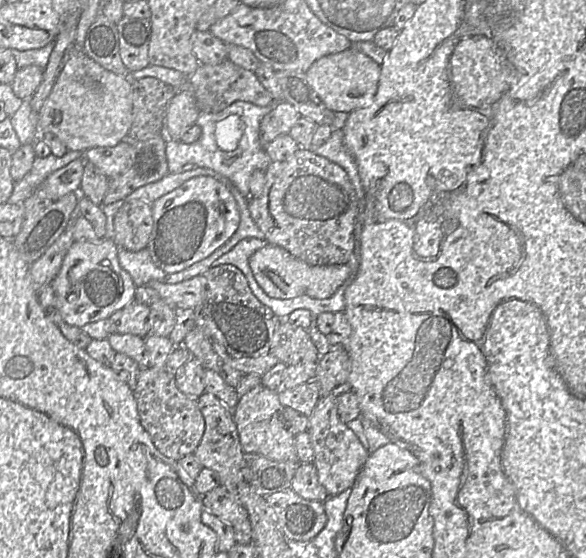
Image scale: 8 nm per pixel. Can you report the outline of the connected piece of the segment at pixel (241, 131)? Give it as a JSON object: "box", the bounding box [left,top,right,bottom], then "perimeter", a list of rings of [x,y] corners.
{"box":[166,101,275,197],"perimeter":[[[236,101],[216,113],[200,113],[195,124],[201,128],[201,136],[194,143],[186,144],[180,140],[166,138],[166,157],[169,173],[179,173],[192,170],[195,167],[208,168],[216,171],[244,196],[249,197],[250,177],[255,170],[266,170],[272,162],[265,149],[260,144],[260,122],[263,117],[275,107],[275,101],[268,106],[257,106],[250,102]]]}

